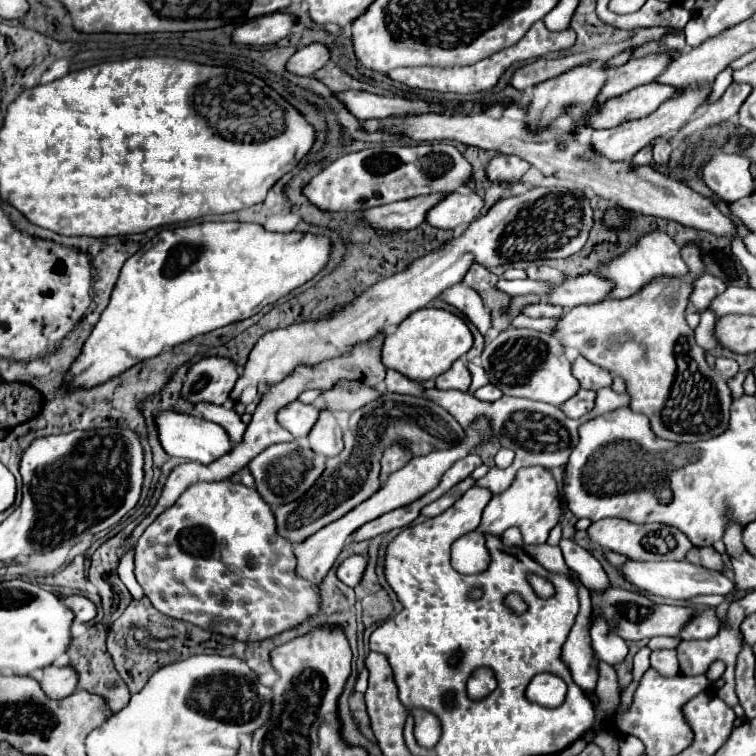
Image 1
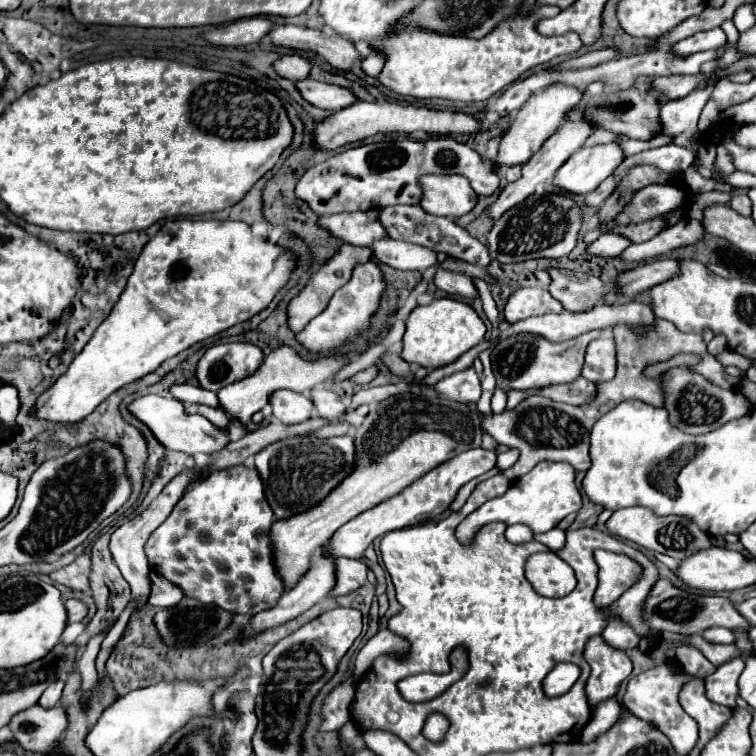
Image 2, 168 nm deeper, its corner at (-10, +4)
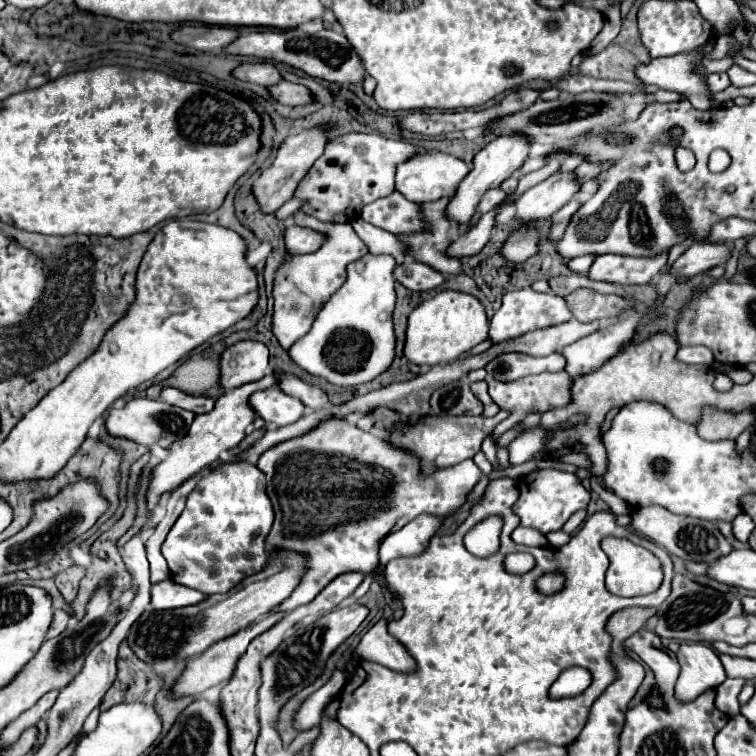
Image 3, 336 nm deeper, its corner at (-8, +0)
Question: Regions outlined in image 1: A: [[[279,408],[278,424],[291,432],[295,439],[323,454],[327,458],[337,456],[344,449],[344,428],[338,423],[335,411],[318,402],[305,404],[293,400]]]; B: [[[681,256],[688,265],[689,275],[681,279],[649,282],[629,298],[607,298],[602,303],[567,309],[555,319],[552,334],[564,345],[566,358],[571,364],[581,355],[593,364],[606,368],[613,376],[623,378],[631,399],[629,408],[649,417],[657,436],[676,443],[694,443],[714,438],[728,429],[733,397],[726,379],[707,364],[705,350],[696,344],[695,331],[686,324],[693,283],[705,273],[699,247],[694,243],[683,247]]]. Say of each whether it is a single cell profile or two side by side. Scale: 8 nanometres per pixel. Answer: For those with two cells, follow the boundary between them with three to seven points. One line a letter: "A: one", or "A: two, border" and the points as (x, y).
A: two, border (320, 404), (317, 419), (309, 429), (306, 441)
B: one

